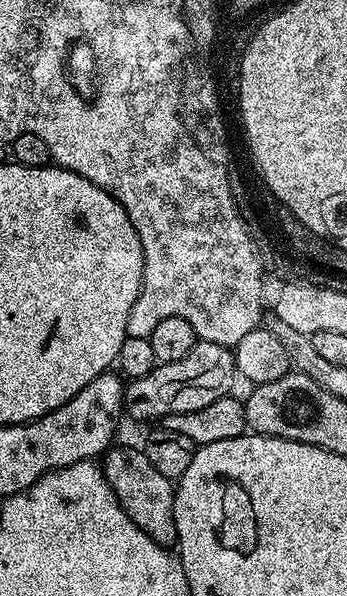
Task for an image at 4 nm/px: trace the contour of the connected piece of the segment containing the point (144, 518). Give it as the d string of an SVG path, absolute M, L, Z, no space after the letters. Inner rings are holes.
M113 446L104 453L103 471L107 482L111 486L111 490L117 499L117 505L127 514L127 518L131 518L131 522L135 522L135 526L139 526L139 530L143 530L143 534L150 536L156 544L173 546L177 543L177 531L175 530L175 484L163 474L159 474L159 470L155 470L155 466L151 466L151 462L147 458L147 454L140 447L137 448L117 448Z

